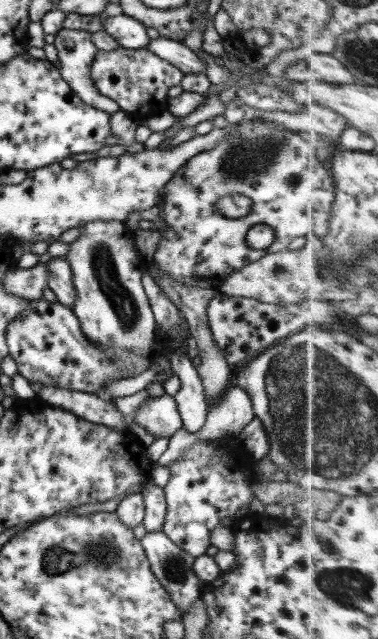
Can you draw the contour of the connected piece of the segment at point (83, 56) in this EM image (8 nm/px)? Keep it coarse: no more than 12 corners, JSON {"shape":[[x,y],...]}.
{"shape":[[62,28],[58,50],[63,80],[85,104],[113,114],[117,102],[89,78],[98,51],[92,32]]}

